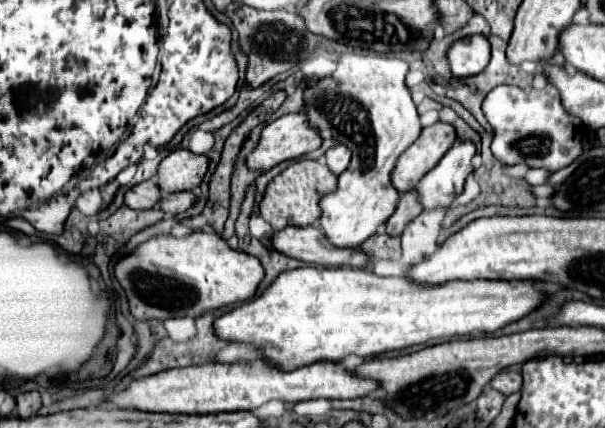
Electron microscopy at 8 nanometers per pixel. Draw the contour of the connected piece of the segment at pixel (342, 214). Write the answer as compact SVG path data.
M342 52L336 62L334 74L320 78L318 82L312 82L304 90L304 104L308 122L316 130L336 130L336 138L340 142L346 142L346 146L354 152L354 162L350 162L350 168L346 168L338 176L338 186L334 192L328 192L320 198L320 230L328 238L328 242L336 248L356 248L364 240L368 240L380 224L384 224L398 202L398 192L394 186L390 186L390 172L398 160L398 156L418 138L422 126L418 122L416 104L412 102L410 90L404 82L408 72L408 62L392 56L364 56L364 54L352 54Z

